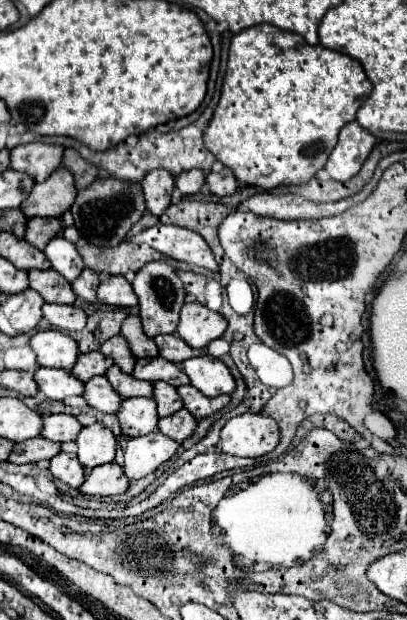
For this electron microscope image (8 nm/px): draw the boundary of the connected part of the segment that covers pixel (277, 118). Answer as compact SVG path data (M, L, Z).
M257 24L235 34L231 40L221 98L203 140L217 160L231 168L243 184L261 186L265 190L305 184L325 166L337 144L339 130L355 120L355 112L371 90L373 84L365 76L363 66L347 54L329 50L321 44L311 46L299 34L281 30L273 24Z

